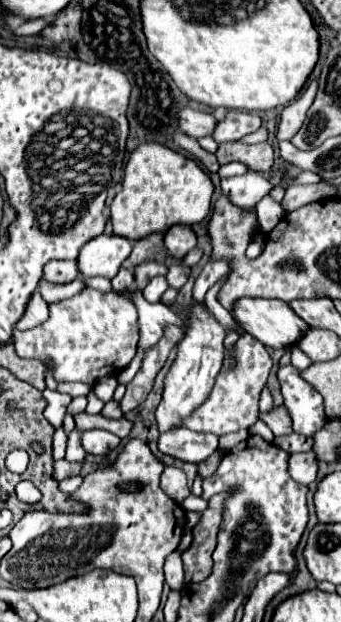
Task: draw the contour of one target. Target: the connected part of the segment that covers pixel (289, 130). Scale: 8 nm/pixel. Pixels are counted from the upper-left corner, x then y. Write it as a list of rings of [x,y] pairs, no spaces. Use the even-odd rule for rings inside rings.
[[[307,83],[305,89],[301,91],[301,95],[283,109],[281,123],[277,129],[277,141],[291,141],[293,135],[301,129],[301,125],[307,117],[307,111],[315,99],[315,93],[317,93],[317,83]]]

